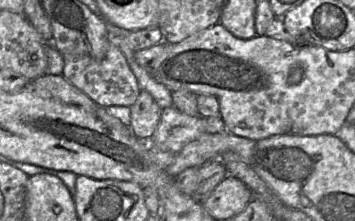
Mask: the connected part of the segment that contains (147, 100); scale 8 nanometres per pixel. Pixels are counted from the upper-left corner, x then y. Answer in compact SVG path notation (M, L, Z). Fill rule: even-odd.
M141 90L130 108L132 133L140 139L151 139L161 117L160 106L147 91Z

